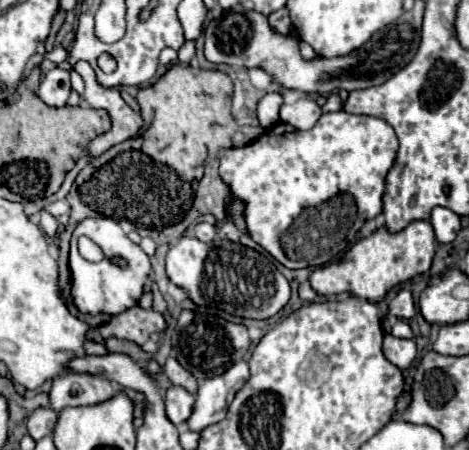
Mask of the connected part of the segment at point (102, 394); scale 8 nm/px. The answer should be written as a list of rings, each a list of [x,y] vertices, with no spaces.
[[[69,372],[63,376],[55,376],[51,386],[51,408],[63,410],[67,406],[87,406],[105,402],[115,394],[111,382],[101,376],[93,374],[79,374]]]

